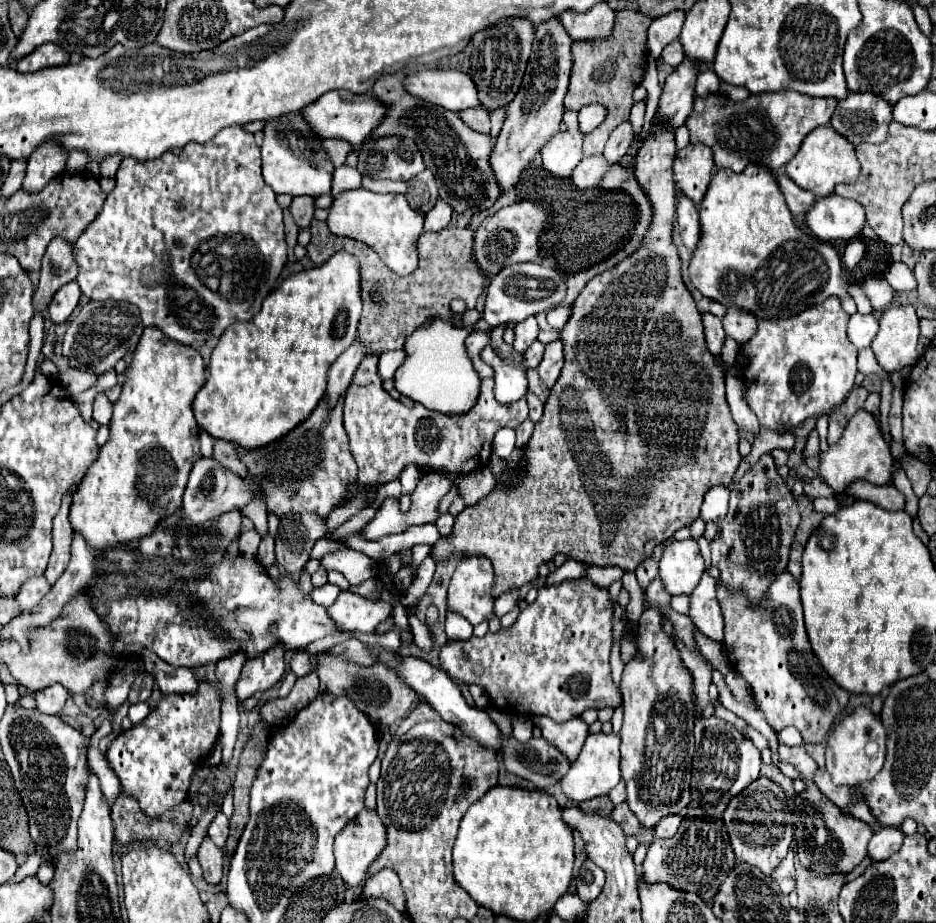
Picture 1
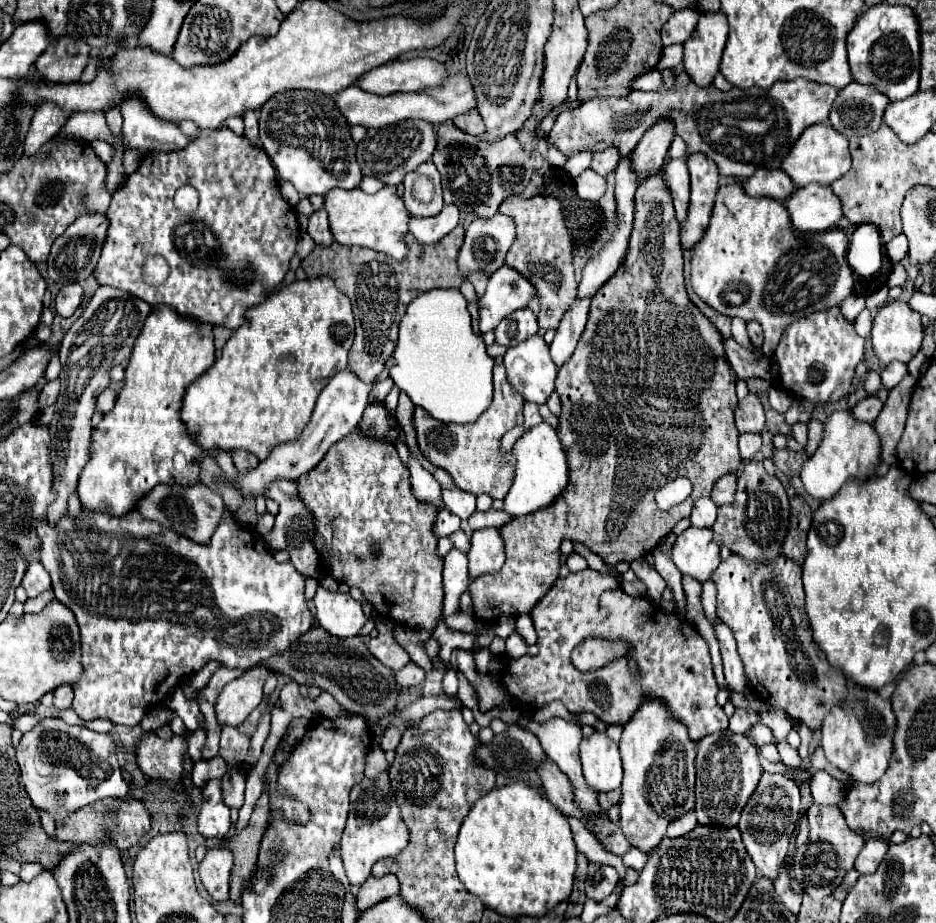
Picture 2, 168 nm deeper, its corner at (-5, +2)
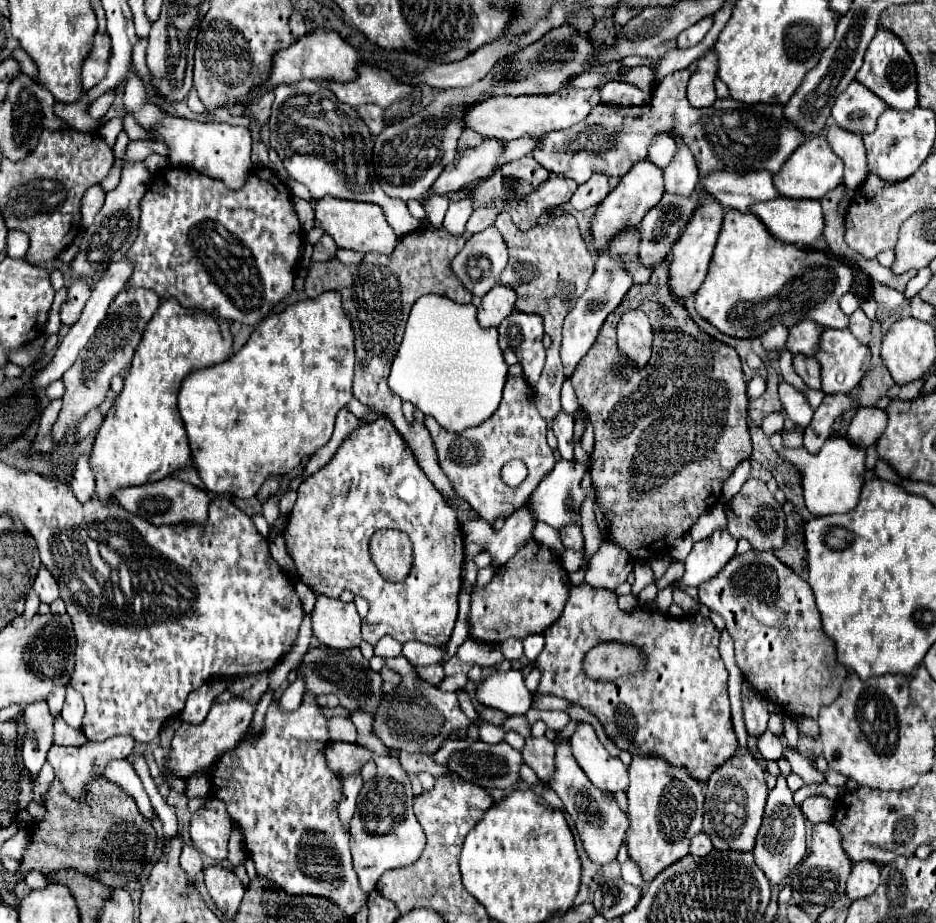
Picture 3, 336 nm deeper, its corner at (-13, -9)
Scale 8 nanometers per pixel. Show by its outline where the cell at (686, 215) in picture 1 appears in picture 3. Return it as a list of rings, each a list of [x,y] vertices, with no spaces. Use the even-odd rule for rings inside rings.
[[[677,141],[677,155],[665,167],[665,191],[673,195],[693,195],[699,183],[699,173],[691,151]]]

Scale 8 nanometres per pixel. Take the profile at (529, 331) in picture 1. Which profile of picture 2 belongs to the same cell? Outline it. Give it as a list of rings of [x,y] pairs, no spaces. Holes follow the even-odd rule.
[[[519,308],[519,310],[511,312],[507,318],[503,318],[493,332],[495,332],[497,344],[511,348],[511,346],[535,336],[537,330],[539,330],[537,316],[529,308]]]

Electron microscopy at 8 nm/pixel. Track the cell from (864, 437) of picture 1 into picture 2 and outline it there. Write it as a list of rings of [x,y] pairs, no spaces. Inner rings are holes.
[[[839,410],[833,412],[823,430],[823,440],[817,452],[803,464],[801,482],[809,496],[817,500],[827,500],[851,478],[867,478],[875,474],[875,466],[879,464],[879,436],[871,424],[857,422],[851,412]]]

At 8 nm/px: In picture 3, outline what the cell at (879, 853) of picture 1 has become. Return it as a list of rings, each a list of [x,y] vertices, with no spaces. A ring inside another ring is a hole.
[[[855,863],[847,879],[847,895],[851,899],[861,899],[871,895],[881,881],[881,865],[877,863]]]

